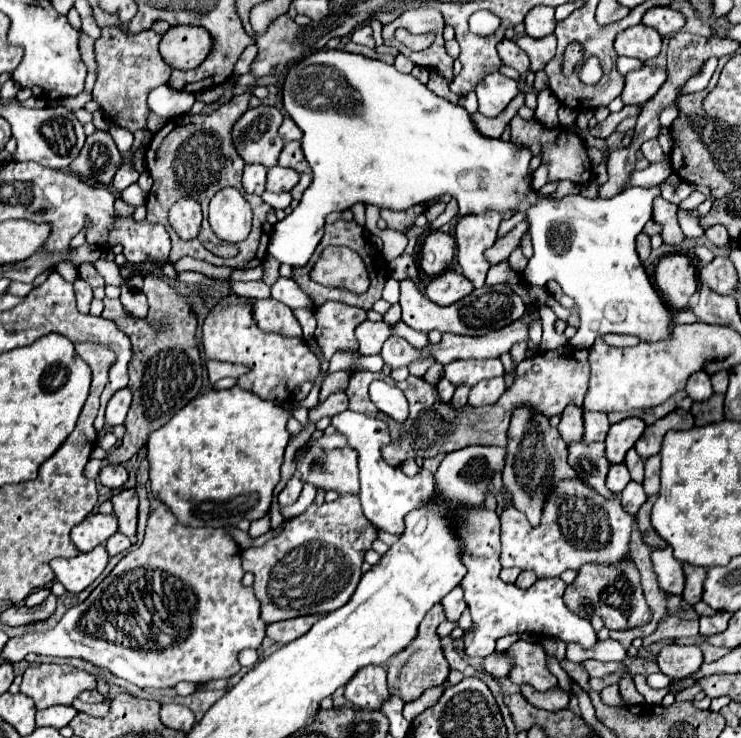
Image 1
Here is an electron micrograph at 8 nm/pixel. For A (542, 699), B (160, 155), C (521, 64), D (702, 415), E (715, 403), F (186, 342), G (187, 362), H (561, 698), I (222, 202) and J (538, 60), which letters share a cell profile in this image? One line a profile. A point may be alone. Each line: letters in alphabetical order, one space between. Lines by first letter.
A H
B
C
D E
F G
I
J

